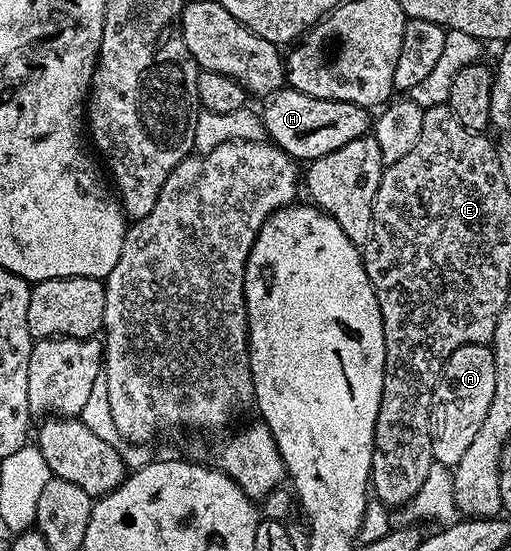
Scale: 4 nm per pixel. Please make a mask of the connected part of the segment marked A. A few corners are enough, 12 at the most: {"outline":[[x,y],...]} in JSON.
{"outline":[[488,344],[443,365],[430,401],[434,462],[459,464],[495,391]]}

